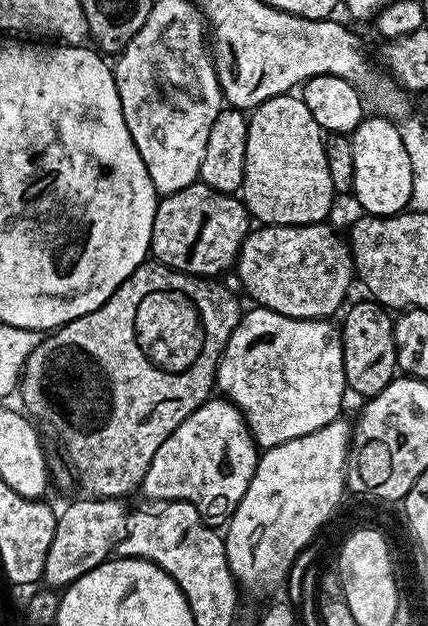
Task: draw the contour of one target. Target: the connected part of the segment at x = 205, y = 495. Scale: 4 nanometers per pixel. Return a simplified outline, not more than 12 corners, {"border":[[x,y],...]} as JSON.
{"border":[[210,399],[171,431],[139,489],[225,519],[259,446]]}

